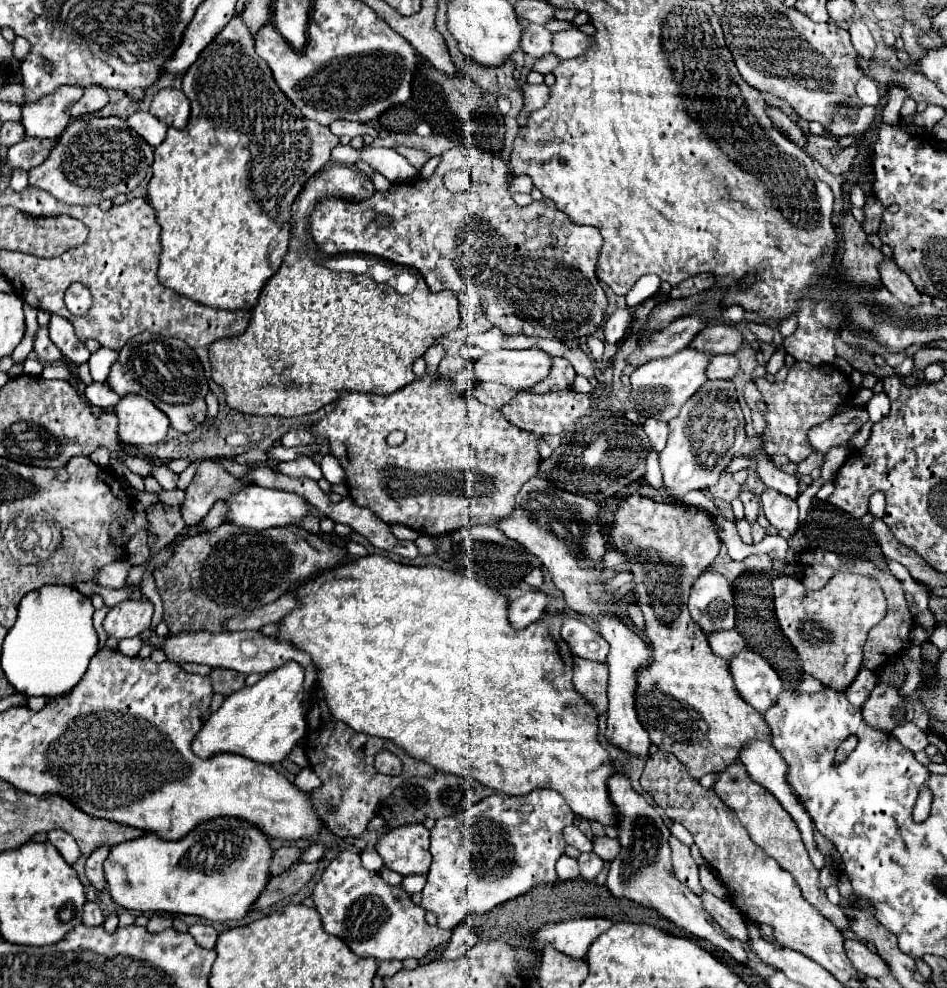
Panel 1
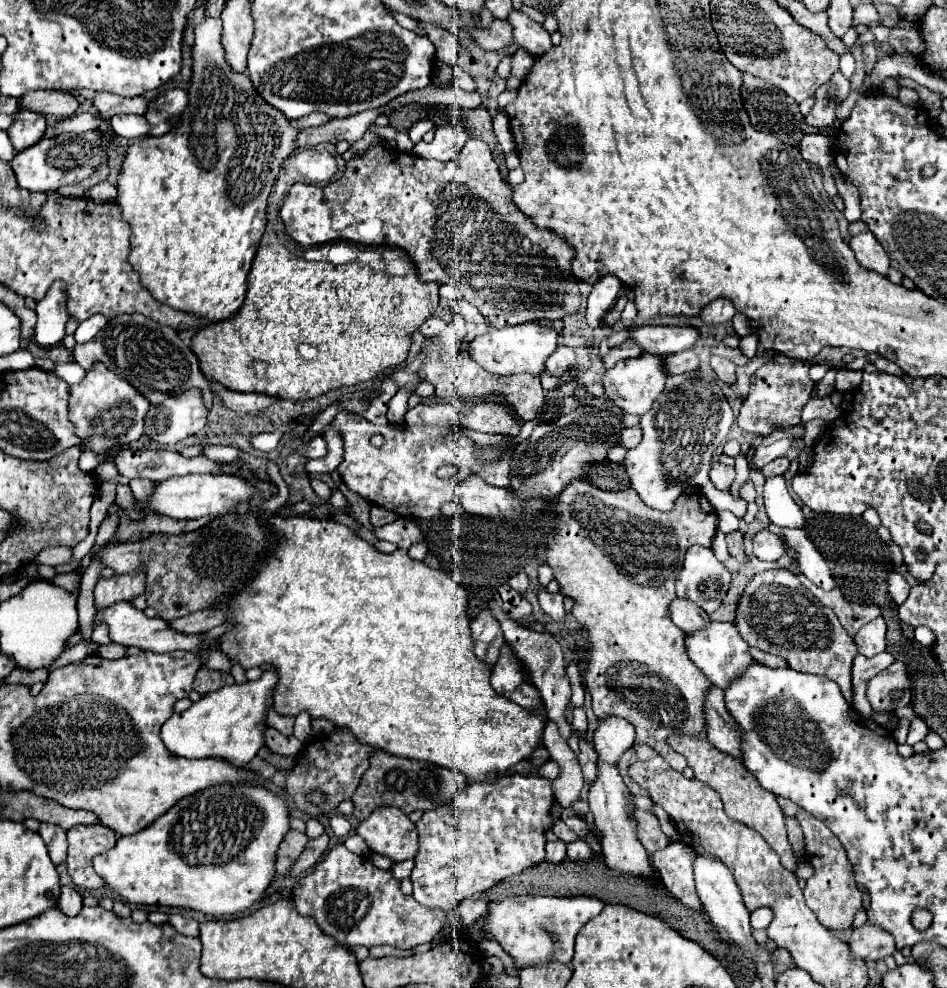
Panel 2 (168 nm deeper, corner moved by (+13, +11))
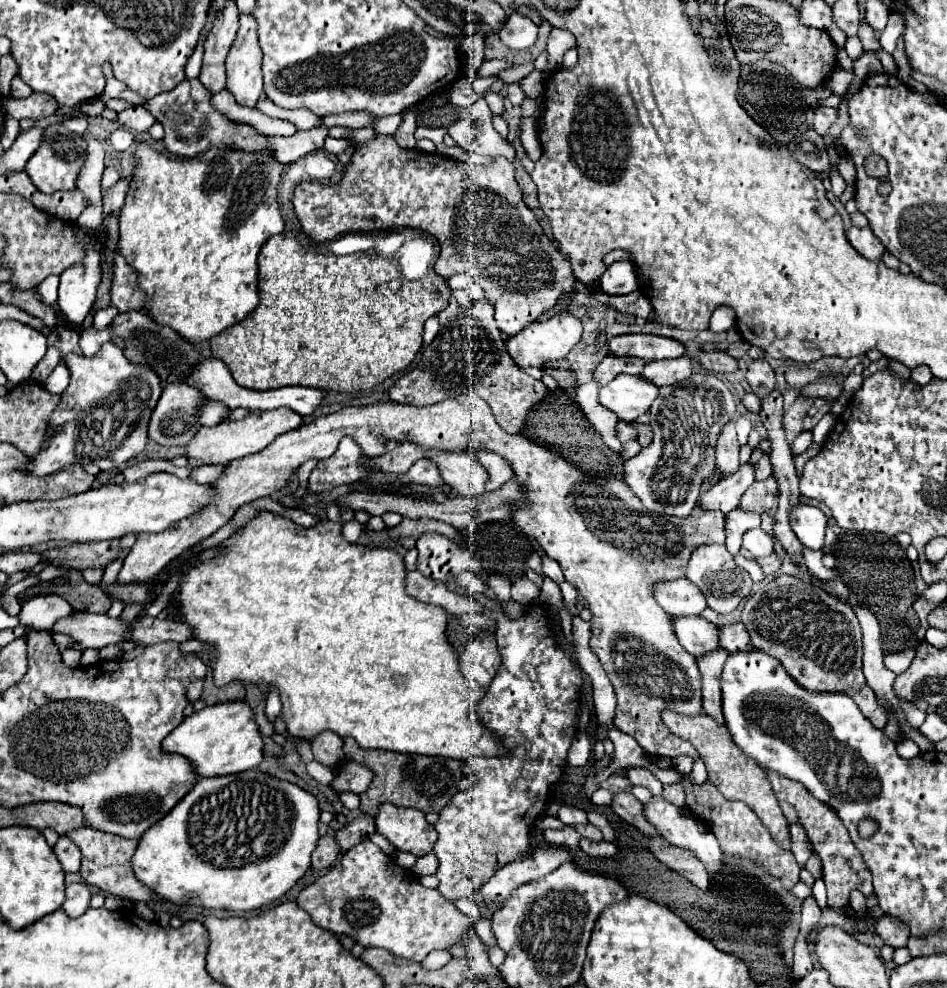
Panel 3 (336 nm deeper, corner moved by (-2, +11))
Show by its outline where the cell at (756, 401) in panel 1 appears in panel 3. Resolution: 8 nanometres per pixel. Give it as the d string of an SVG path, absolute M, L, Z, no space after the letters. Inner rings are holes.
M701 352L697 356L701 368L709 370L709 372L723 372L723 374L729 374L729 372L735 372L737 370L737 360L731 358L729 354L725 352Z

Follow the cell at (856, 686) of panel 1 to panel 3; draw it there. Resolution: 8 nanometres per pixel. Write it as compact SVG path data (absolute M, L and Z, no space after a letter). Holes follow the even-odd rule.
M907 648L907 650L903 650L903 652L895 652L895 654L887 654L885 656L885 666L891 670L891 672L895 672L895 674L901 674L901 672L905 672L907 668L909 668L909 664L913 662L913 658L915 658L915 650L911 648Z

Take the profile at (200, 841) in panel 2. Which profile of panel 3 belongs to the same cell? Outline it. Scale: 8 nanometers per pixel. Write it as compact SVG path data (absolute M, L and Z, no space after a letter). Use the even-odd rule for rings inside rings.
M257 768L247 770L247 772L239 772L233 776L217 776L217 778L201 778L195 782L195 786L183 796L183 800L163 818L159 820L155 826L151 826L139 840L137 852L133 856L133 870L135 876L149 886L155 894L159 894L161 898L165 898L167 902L173 902L177 906L199 906L199 908L215 908L215 910L235 910L235 912L249 912L249 910L257 910L263 908L271 902L275 902L277 898L281 898L287 890L291 890L291 886L309 870L311 866L311 852L317 846L319 840L319 802L311 792L305 792L303 788L299 788L297 784L291 784L287 780L279 780L267 772L259 772Z

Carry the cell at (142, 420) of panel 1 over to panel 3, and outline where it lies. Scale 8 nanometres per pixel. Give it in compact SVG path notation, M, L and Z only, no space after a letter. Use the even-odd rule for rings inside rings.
M105 342L91 358L67 354L63 360L71 374L69 386L49 416L47 440L37 454L29 456L31 462L25 472L31 476L47 476L63 466L85 466L89 462L109 472L141 454L147 444L149 418L163 392L159 376L149 366L129 362L113 342Z

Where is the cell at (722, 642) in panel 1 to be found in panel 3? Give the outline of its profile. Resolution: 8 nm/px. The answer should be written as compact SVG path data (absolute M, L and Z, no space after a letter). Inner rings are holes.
M687 578L657 582L653 586L653 596L667 614L699 616L707 608L703 594L699 594L695 584L687 582Z

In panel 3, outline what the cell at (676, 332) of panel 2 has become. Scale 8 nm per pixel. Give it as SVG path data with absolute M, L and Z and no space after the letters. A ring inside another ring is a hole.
M625 334L609 340L611 356L629 356L639 358L643 362L667 360L683 356L683 344L663 336L647 336L647 334Z

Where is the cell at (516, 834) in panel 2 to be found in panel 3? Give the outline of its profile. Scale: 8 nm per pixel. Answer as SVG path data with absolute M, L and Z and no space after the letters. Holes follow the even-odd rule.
M535 604L531 606L521 618L513 620L505 616L501 610L485 608L483 614L497 622L495 640L501 654L501 666L491 680L483 700L475 702L471 706L471 714L487 728L491 730L497 740L509 750L509 754L499 758L471 758L465 762L465 774L469 778L479 778L471 782L471 788L467 792L457 792L449 804L439 812L439 820L435 824L435 830L439 832L439 838L435 842L433 852L439 858L439 892L447 896L447 900L457 900L461 896L469 896L473 888L479 888L499 866L505 866L507 862L519 860L529 854L529 830L539 814L545 810L545 800L549 796L549 788L553 782L559 780L565 764L567 764L567 752L571 746L575 730L575 716L579 708L579 692L583 686L581 670L573 664L573 660L557 646L553 636L547 628L547 616L545 608Z

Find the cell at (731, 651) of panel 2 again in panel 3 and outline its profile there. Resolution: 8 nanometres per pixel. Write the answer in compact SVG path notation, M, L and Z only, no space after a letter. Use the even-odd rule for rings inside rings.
M671 616L675 636L689 654L705 654L711 646L719 646L715 624L701 616Z

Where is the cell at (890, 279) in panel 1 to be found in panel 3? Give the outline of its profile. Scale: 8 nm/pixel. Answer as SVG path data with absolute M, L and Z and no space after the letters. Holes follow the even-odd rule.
M851 226L845 234L847 234L849 244L851 244L861 256L865 256L867 260L881 260L881 256L885 254L883 244L875 238L875 234L873 234L873 230L871 230L869 226L865 226L865 228Z

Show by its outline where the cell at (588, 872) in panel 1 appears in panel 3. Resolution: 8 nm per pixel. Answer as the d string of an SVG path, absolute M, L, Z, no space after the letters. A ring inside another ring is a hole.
M581 838L579 848L581 848L585 854L589 854L589 856L613 856L613 854L617 852L615 844L605 842L605 840L603 840L603 842L591 842L591 840Z

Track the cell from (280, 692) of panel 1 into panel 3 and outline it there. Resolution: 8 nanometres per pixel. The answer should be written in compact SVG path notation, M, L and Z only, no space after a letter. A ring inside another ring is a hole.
M225 702L205 706L199 712L187 716L161 744L161 752L179 754L195 766L199 778L227 776L257 768L263 760L263 742L257 730L253 710L247 702Z

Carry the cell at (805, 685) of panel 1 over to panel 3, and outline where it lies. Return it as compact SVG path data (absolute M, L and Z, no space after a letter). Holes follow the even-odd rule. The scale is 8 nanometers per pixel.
M741 622L719 626L719 644L727 652L735 650L751 650L751 640L747 638L747 630Z

